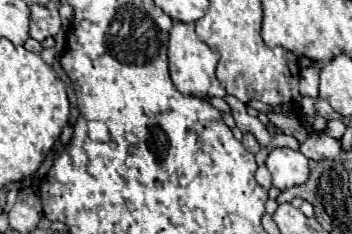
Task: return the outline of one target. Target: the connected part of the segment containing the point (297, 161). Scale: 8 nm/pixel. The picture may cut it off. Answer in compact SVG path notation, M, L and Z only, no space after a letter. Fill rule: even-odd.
M275 147L267 155L267 169L273 175L273 185L279 189L289 189L293 185L301 185L309 177L309 159L301 151Z

